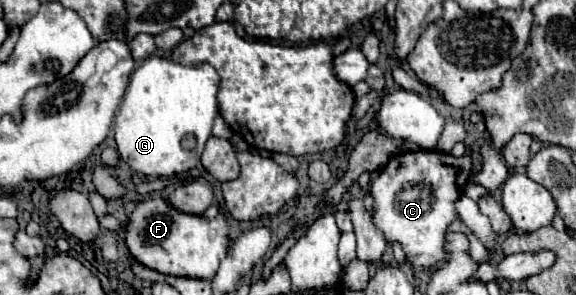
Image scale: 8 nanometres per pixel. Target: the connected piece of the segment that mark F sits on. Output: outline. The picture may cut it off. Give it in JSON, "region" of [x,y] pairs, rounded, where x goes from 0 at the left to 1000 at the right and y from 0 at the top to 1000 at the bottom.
{"region":[[[267,661],[264,675],[247,681],[229,736],[226,736],[226,763],[219,776],[219,831],[226,844],[226,864],[243,885],[250,905],[257,912],[271,912],[274,925],[299,925],[302,939],[347,939],[347,946],[368,946],[382,885],[392,871],[396,858],[396,763],[392,763],[392,736],[378,729],[365,749],[354,749],[347,729],[323,729],[323,722],[309,722],[306,708],[299,708],[288,681],[288,668],[281,661]]]}

